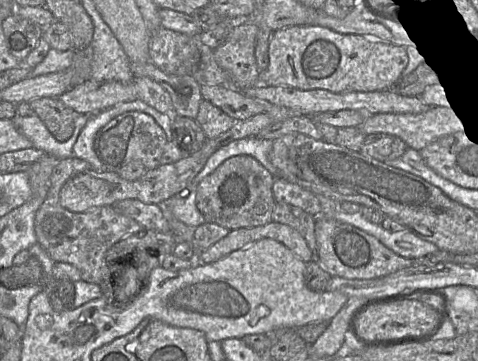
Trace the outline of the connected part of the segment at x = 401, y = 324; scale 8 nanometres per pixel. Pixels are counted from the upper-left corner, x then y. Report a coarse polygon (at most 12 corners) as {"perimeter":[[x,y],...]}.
{"perimeter":[[420,300],[369,307],[365,339],[432,337],[446,315]]}

